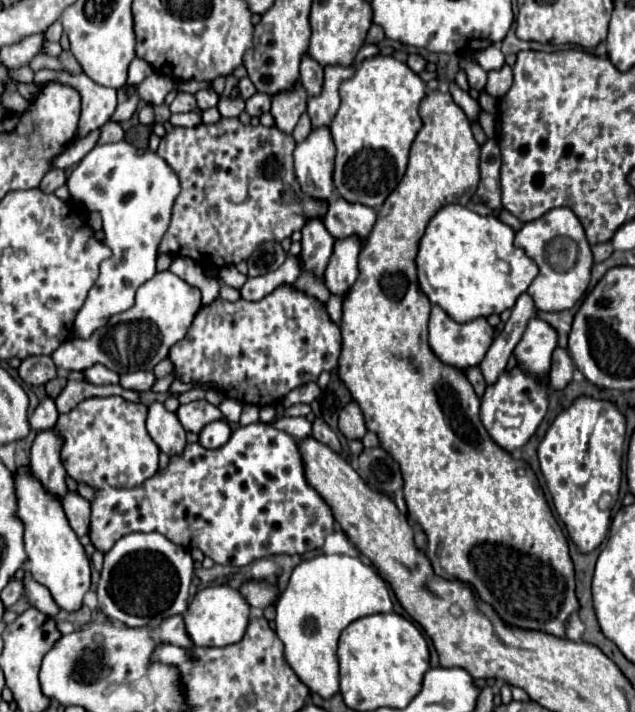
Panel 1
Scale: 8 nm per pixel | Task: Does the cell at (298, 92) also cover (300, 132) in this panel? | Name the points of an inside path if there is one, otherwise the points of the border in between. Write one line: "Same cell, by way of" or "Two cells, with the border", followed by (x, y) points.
Two cells, with the border (292, 134), (293, 129), (297, 126), (297, 123), (301, 118), (301, 115), (306, 112)

